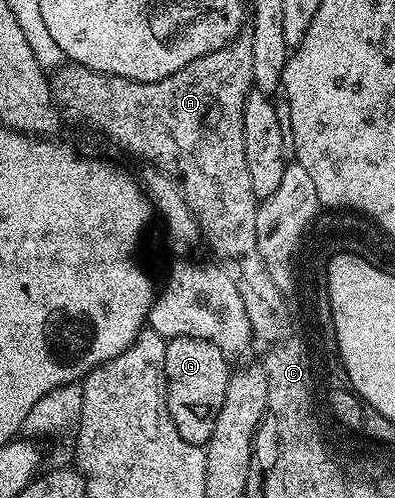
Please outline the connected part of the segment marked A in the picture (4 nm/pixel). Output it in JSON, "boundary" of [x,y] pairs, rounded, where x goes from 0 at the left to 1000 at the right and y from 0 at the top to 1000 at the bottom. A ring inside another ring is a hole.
{"boundary":[[[630,66],[605,68],[577,90],[547,98],[547,106],[527,106],[486,122],[466,131],[466,139],[446,139],[446,147],[435,147],[435,155],[415,155],[415,163],[334,163],[324,155],[266,151],[195,131],[157,131],[132,151],[137,203],[175,245],[180,239],[187,247],[220,247],[261,263],[324,309],[362,319],[380,327],[370,331],[448,361],[461,392],[501,440],[509,478],[542,510],[534,512],[539,526],[567,540],[587,572],[597,572],[646,675],[673,689],[704,673],[729,608],[727,594],[668,540],[648,476],[648,428],[658,404],[638,380],[638,355],[628,355],[618,291],[618,203],[641,175],[638,74]]]}

